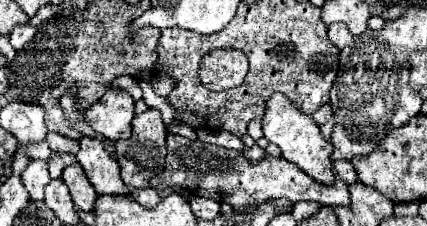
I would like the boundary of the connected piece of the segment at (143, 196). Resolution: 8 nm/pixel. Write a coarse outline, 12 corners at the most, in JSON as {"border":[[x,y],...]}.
{"border":[[132,188],[132,198],[148,208],[162,200],[154,188]]}

